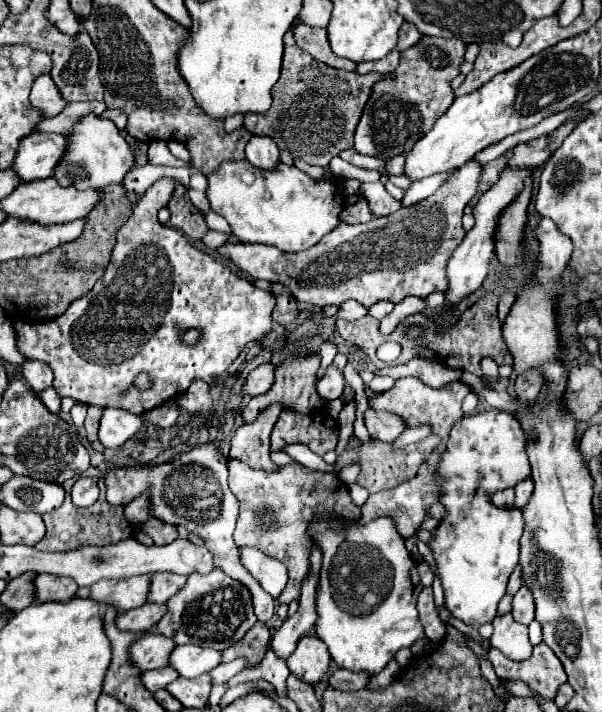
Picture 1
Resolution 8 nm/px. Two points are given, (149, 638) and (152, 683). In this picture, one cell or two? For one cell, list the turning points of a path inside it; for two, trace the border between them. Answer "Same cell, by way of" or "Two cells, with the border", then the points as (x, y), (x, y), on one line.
Two cells, with the border (143, 672), (154, 669), (162, 669), (162, 667), (169, 666)

